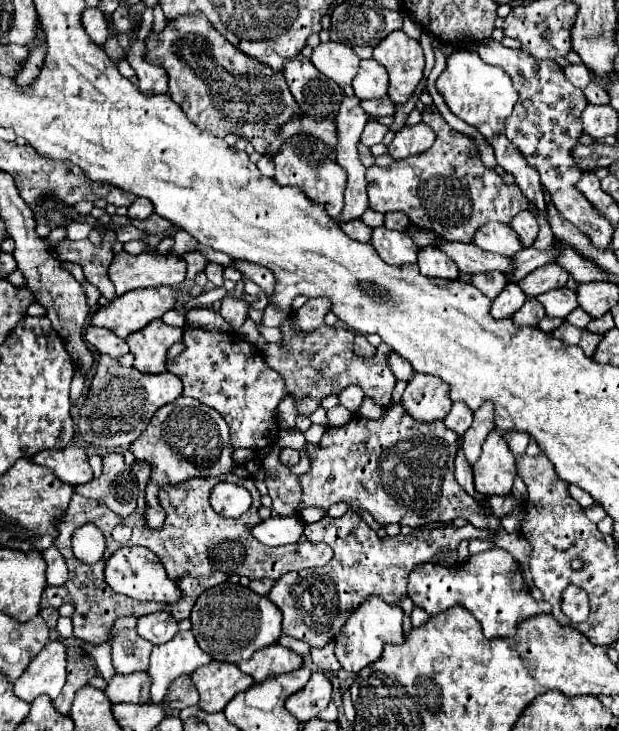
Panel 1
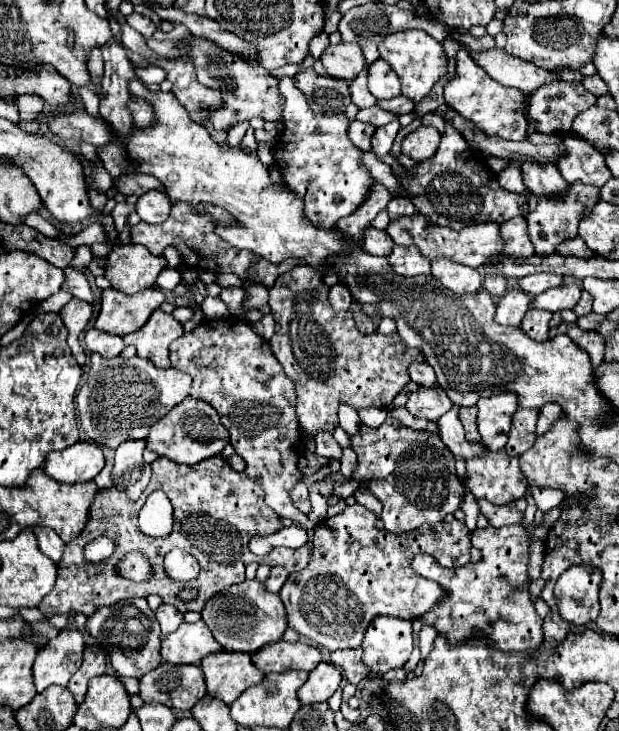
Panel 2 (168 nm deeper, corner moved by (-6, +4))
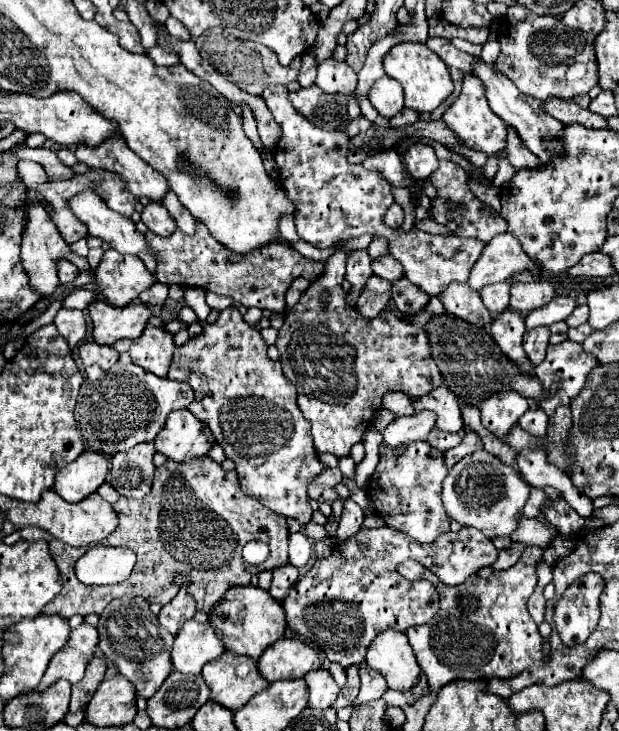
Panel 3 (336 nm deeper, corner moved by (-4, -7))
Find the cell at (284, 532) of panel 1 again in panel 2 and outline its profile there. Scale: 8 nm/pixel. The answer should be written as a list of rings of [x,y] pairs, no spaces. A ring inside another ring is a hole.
[[[290,525],[290,527],[284,527],[272,535],[268,535],[266,539],[262,539],[262,545],[266,547],[290,547],[290,549],[298,549],[302,545],[308,543],[308,533],[304,527],[300,525]]]

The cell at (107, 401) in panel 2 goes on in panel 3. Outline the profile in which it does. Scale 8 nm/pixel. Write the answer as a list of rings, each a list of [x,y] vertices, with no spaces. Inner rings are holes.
[[[116,364],[110,370],[88,366],[74,416],[88,448],[112,456],[118,452],[128,452],[140,442],[152,442],[164,428],[168,414],[186,408],[192,400],[194,392],[188,384],[152,376],[152,372],[136,364]]]

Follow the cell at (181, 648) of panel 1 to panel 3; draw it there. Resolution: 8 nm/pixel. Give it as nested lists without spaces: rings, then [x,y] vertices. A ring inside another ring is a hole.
[[[188,620],[172,644],[172,668],[182,674],[200,674],[202,666],[222,656],[224,650],[222,640],[216,636],[210,624]]]

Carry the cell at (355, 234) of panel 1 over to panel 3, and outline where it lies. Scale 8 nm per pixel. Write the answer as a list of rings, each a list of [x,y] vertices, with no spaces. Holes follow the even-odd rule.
[[[388,254],[372,260],[372,272],[384,280],[398,280],[400,276],[404,276],[404,270],[398,264],[398,260],[394,260]]]

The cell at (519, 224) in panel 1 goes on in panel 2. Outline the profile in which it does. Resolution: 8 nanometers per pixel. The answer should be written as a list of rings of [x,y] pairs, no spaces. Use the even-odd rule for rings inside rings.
[[[514,217],[506,223],[500,223],[500,233],[502,233],[502,241],[504,241],[502,253],[498,253],[496,257],[490,257],[486,261],[486,265],[498,263],[500,257],[520,259],[520,257],[532,257],[534,255],[532,241],[528,239],[528,233],[526,233],[526,219],[524,217]]]

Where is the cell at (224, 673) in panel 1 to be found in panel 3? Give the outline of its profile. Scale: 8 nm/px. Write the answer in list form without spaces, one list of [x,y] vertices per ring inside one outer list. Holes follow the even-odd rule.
[[[224,652],[220,658],[208,662],[202,668],[202,678],[210,688],[210,698],[232,712],[268,688],[268,682],[256,670],[256,662],[234,652]]]

